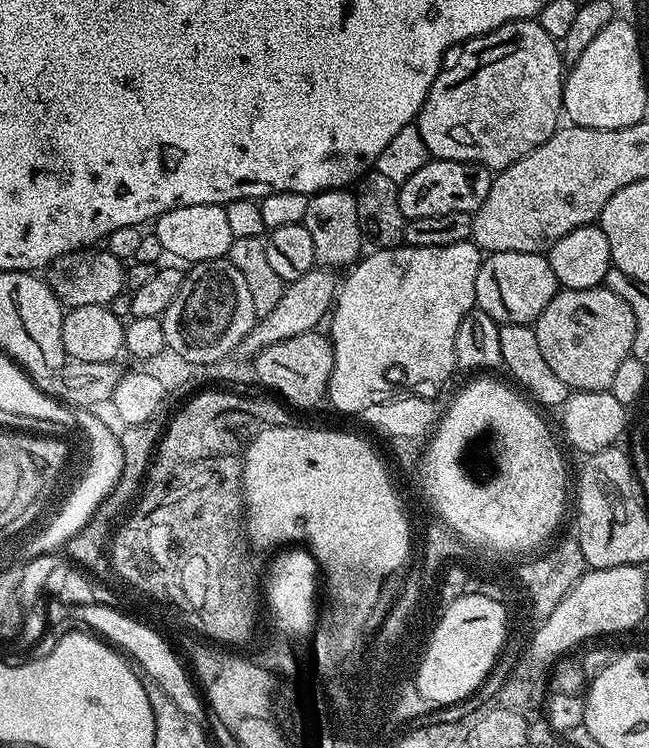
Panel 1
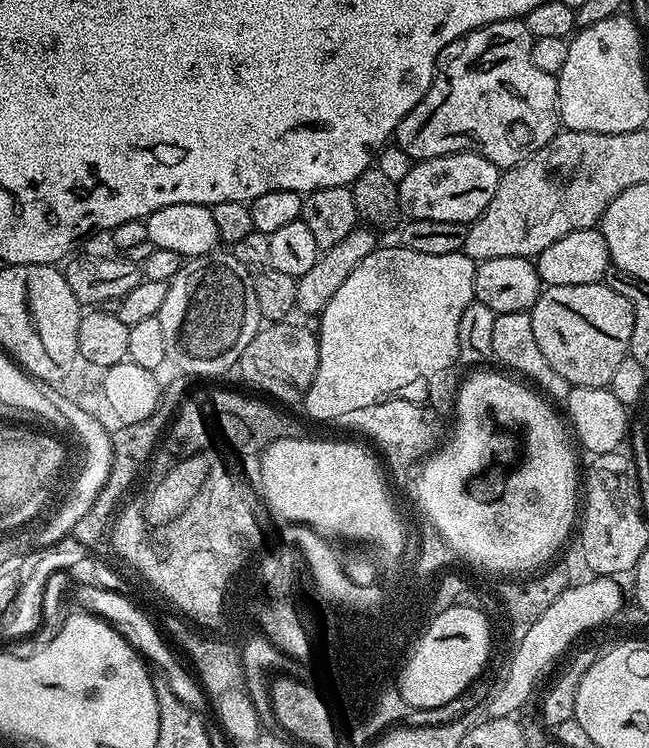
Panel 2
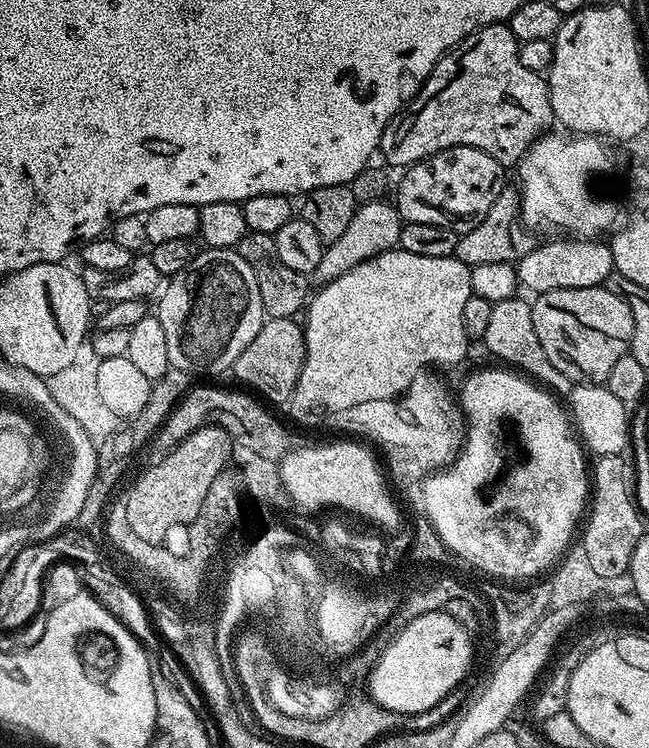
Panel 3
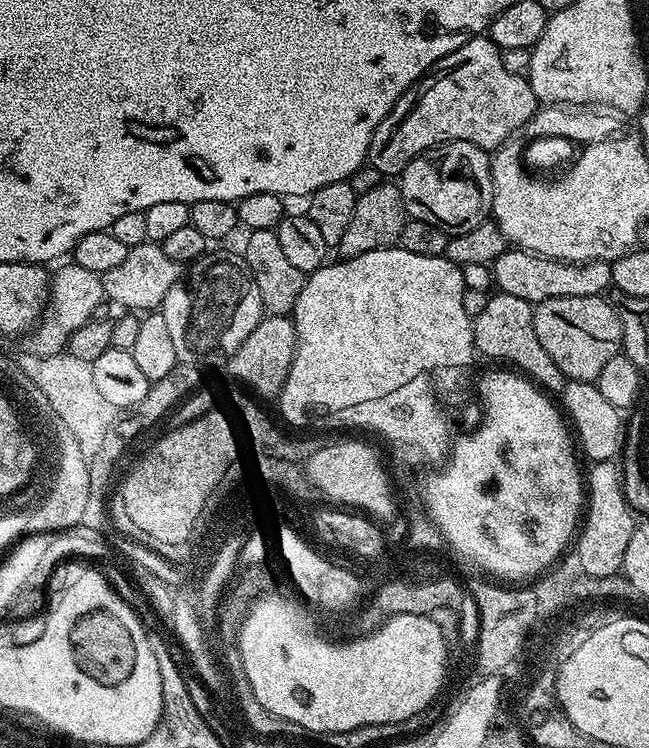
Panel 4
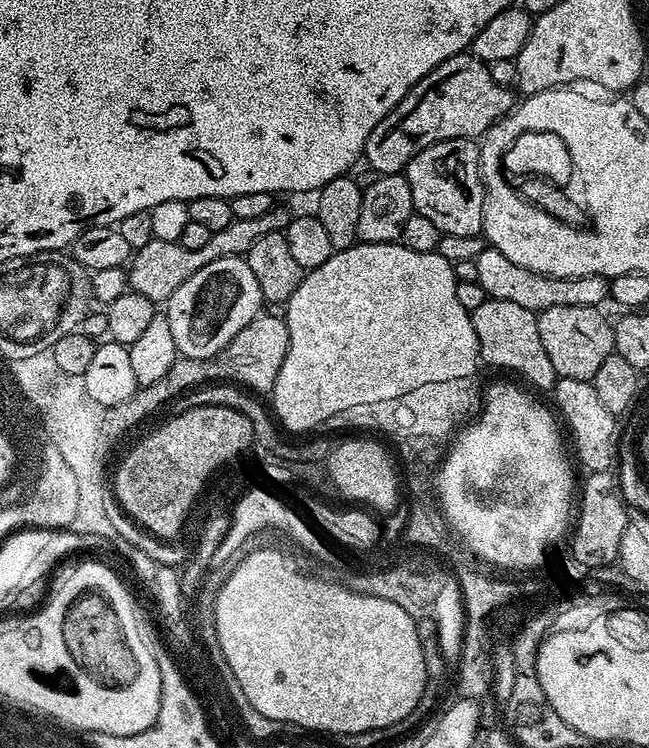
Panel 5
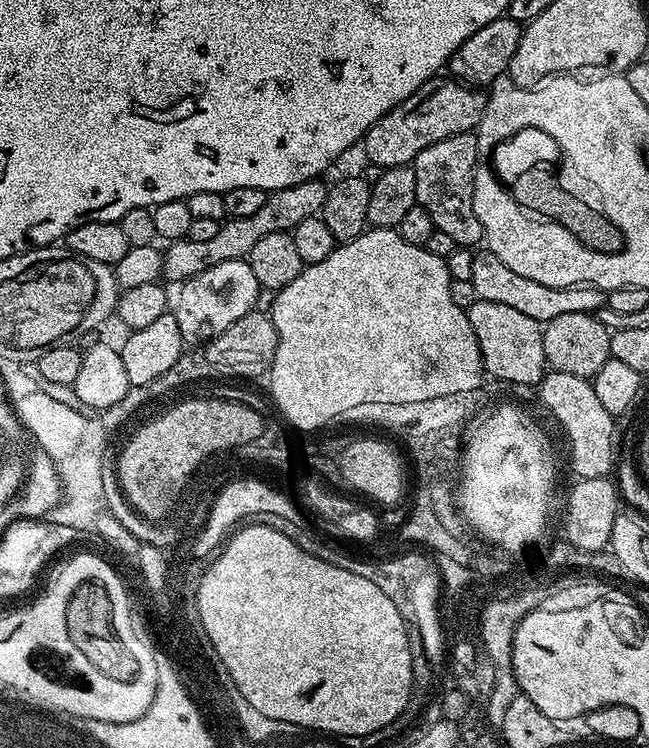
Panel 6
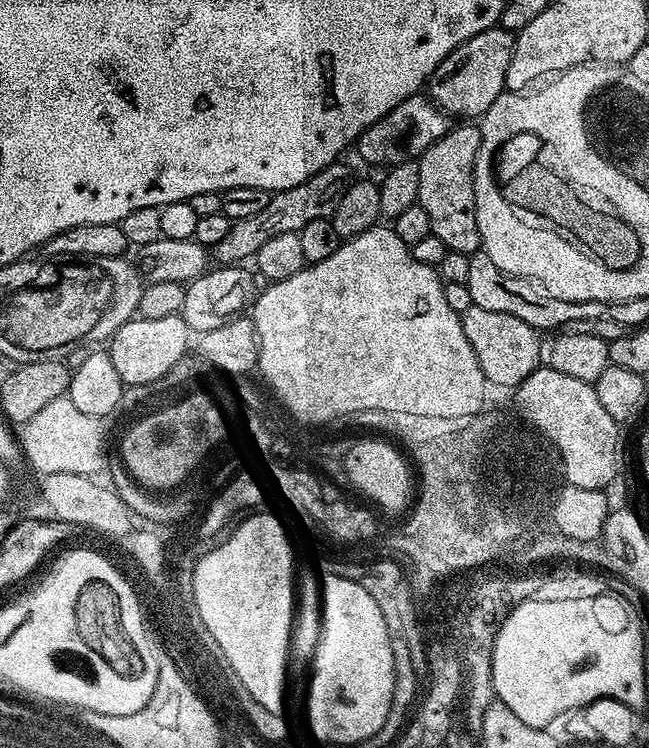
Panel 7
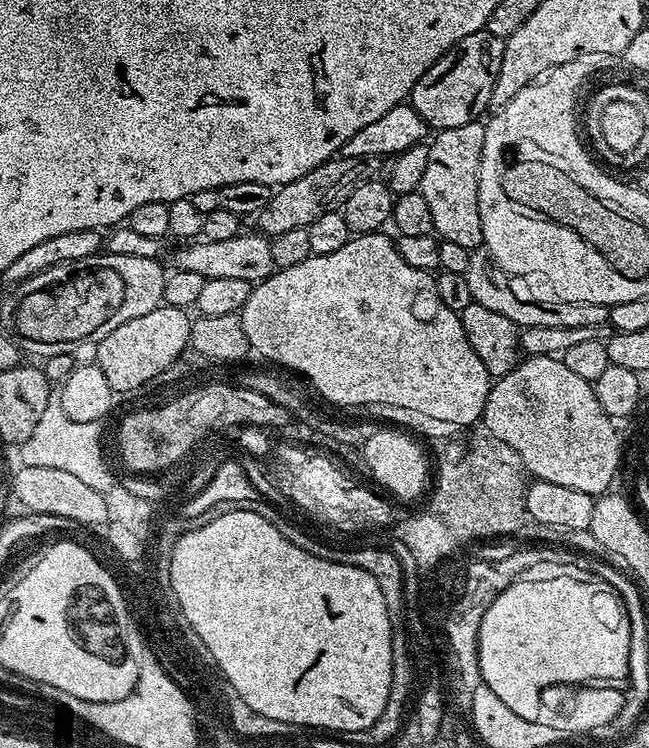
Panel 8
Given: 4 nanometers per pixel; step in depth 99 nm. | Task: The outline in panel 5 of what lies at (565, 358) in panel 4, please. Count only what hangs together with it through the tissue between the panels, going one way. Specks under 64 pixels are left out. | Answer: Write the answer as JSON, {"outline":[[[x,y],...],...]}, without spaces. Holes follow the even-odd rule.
{"outline":[[[550,306],[550,310],[537,315],[538,338],[542,338],[542,347],[550,357],[557,377],[591,382],[602,367],[602,362],[606,362],[615,349],[613,321],[608,321],[600,311],[599,307],[590,306]]]}

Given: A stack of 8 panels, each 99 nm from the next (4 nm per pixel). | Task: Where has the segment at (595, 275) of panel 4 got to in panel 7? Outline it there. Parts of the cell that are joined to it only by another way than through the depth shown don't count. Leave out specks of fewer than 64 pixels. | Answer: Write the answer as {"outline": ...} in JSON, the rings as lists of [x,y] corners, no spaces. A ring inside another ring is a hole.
{"outline":[[[482,250],[473,252],[468,257],[470,262],[470,278],[467,286],[474,304],[486,310],[498,310],[502,314],[514,314],[514,318],[522,318],[530,327],[537,330],[544,328],[563,329],[565,324],[578,322],[582,318],[598,318],[605,315],[606,306],[598,301],[564,302],[562,298],[554,298],[539,290],[529,279],[514,274],[506,274],[506,270],[498,270],[494,262]]]}

